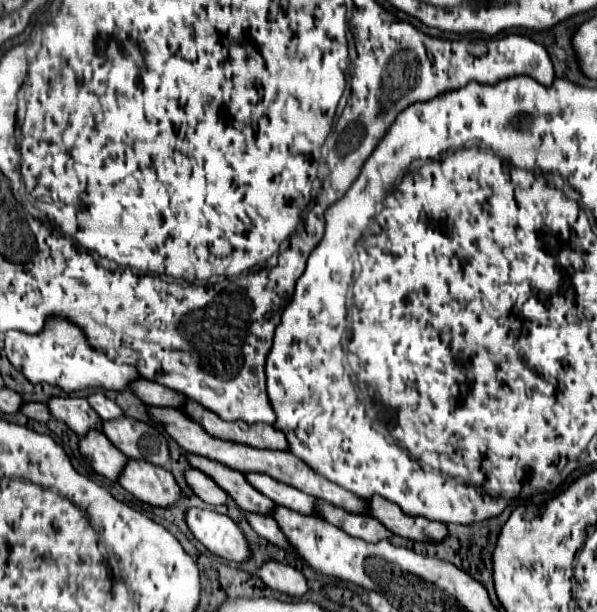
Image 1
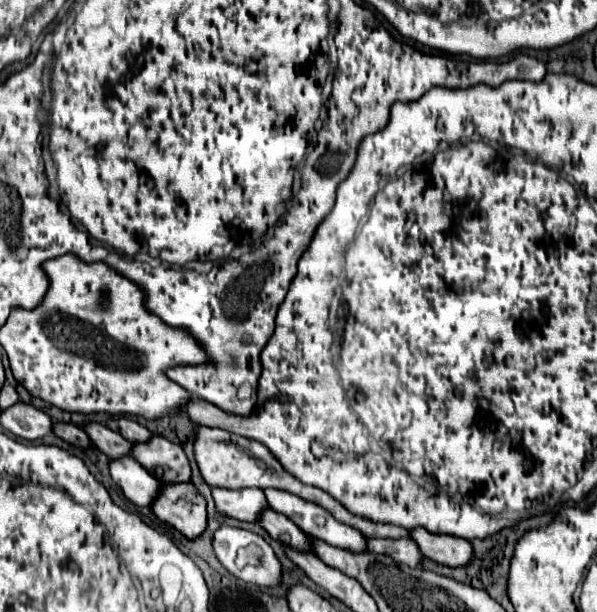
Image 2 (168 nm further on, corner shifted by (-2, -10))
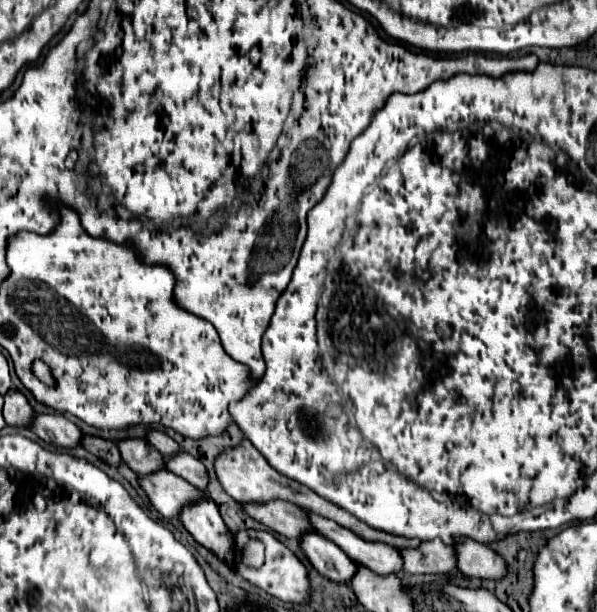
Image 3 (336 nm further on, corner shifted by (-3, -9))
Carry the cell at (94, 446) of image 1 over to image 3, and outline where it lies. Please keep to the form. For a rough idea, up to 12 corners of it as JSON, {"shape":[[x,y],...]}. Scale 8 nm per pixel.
{"shape":[[164,468],[138,476],[152,506],[176,518],[206,494]]}

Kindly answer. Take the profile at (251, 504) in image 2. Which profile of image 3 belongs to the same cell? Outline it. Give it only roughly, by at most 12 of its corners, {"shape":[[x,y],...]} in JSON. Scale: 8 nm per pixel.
{"shape":[[266,502],[242,510],[292,540],[312,530],[292,502]]}

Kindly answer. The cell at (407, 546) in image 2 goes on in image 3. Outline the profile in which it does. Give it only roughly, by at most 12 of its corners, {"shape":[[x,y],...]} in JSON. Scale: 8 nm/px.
{"shape":[[438,540],[400,550],[406,574],[448,574],[454,548]]}

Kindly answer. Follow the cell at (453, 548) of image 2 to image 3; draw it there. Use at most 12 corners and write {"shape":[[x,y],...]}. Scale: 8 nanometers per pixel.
{"shape":[[454,538],[456,568],[468,578],[500,580],[504,560],[486,544]]}

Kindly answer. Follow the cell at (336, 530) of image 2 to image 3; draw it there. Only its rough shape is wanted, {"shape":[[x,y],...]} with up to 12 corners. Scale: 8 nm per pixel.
{"shape":[[310,514],[314,530],[372,572],[402,570],[396,548]]}

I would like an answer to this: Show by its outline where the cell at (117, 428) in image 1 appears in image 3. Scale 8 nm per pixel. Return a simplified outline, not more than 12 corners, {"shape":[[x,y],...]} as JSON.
{"shape":[[184,450],[166,458],[166,470],[204,490],[204,464]]}

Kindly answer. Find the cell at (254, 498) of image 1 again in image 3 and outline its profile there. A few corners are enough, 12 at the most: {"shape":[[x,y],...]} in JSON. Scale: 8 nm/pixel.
{"shape":[[320,534],[300,538],[308,562],[332,582],[356,574],[334,542]]}

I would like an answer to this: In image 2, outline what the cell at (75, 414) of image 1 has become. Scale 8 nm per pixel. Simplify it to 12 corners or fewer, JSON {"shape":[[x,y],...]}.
{"shape":[[89,423],[85,431],[109,459],[121,459],[131,441],[105,425]]}

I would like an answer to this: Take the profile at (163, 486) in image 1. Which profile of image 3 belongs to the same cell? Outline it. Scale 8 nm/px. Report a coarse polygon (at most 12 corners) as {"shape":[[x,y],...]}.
{"shape":[[212,498],[178,518],[198,544],[234,566],[232,534]]}

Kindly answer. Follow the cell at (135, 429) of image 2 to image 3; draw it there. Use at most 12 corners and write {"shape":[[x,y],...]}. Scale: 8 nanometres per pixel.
{"shape":[[148,430],[148,440],[164,458],[180,450],[170,436]]}

